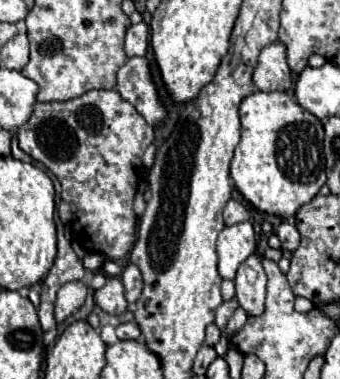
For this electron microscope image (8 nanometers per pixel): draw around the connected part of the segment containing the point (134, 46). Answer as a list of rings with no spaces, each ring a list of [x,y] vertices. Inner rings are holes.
[[[145,22],[133,24],[125,36],[125,54],[129,58],[131,56],[145,56],[147,46],[149,46],[149,26]]]

